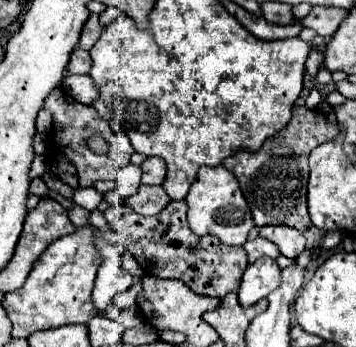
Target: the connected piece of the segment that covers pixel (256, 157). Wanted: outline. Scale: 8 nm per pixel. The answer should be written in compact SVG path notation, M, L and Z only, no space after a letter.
M305 106L293 108L293 118L289 124L265 140L257 152L239 150L223 160L223 166L235 174L245 192L245 200L251 208L255 226L287 224L301 230L307 238L305 250L315 250L327 232L315 228L307 214L307 178L309 178L309 152L339 134L339 124L329 124L325 114L319 110L309 110Z

